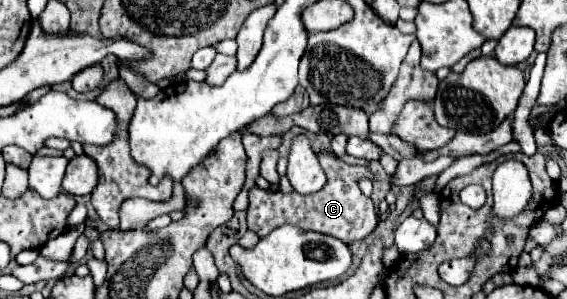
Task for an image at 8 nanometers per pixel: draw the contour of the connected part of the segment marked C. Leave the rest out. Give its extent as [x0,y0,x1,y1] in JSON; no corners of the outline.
[247,150,377,244]

